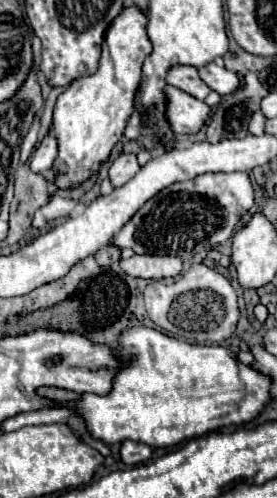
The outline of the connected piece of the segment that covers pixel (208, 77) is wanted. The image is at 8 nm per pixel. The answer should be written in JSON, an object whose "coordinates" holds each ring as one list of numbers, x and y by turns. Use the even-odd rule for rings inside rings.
{"coordinates":[[209,63,199,69,199,77,219,95,229,95,241,87,239,75,233,71,227,71,221,63]]}

